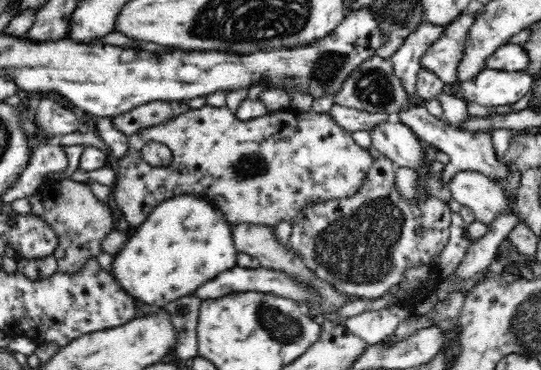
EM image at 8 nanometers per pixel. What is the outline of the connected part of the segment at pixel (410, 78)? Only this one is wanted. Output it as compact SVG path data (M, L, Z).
M424 23L416 28L402 43L401 49L398 49L392 55L393 68L395 76L400 79L406 94L408 94L408 101L415 94L415 85L417 84L418 72L420 71L420 61L422 55L438 42L438 39L444 37L445 29L450 27L452 23L446 26L438 26L430 23Z

